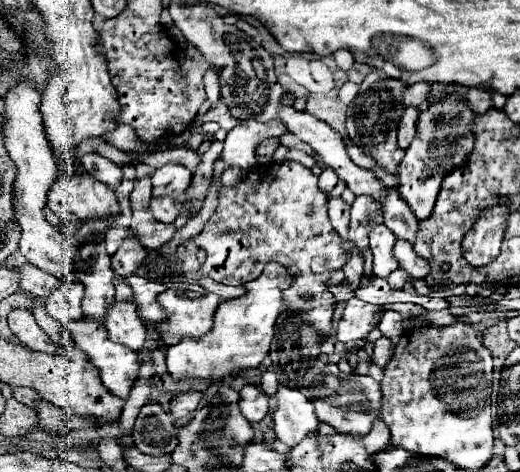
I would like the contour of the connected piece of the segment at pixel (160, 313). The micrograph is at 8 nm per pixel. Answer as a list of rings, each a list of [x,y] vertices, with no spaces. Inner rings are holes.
[[[129,276],[127,284],[133,290],[133,298],[135,298],[139,318],[143,318],[145,322],[167,320],[167,312],[157,302],[157,296],[167,290],[163,284],[149,280],[149,278],[141,278],[141,276]]]

